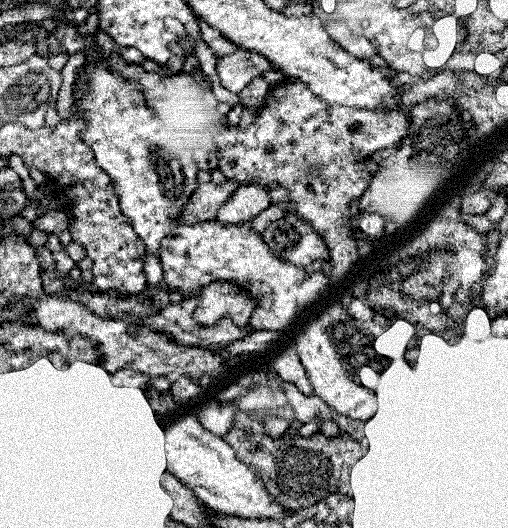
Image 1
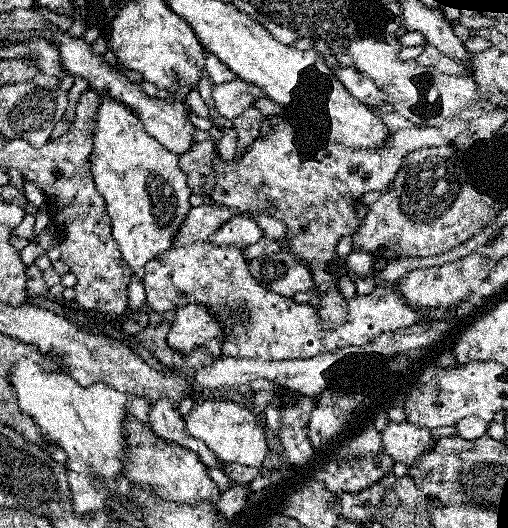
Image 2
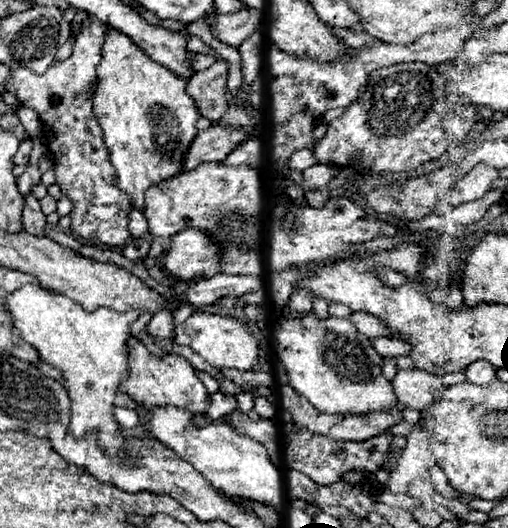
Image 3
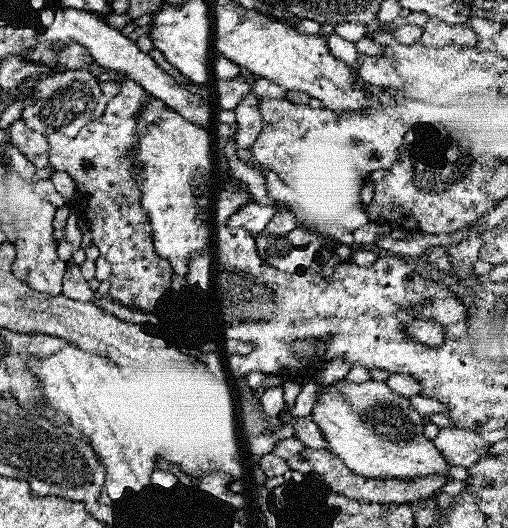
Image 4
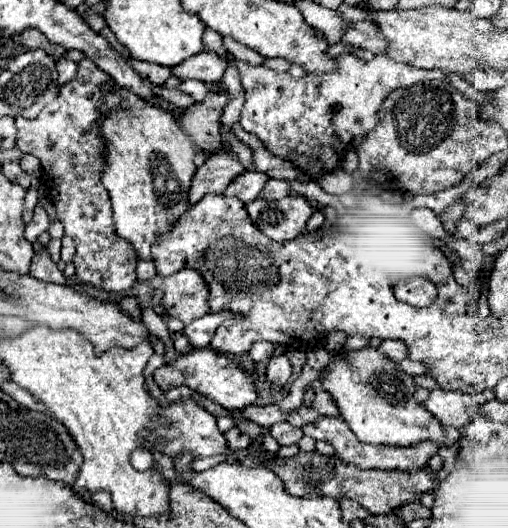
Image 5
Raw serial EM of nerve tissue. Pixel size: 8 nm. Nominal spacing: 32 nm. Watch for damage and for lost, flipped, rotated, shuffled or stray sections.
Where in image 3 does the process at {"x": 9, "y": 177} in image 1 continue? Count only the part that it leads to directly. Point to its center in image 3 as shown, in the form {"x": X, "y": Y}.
{"x": 8, "y": 122}

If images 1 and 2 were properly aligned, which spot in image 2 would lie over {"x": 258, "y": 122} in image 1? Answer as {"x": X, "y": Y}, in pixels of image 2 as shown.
{"x": 254, "y": 153}

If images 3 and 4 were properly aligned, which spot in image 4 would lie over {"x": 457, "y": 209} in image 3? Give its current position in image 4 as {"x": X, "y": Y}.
{"x": 498, "y": 268}

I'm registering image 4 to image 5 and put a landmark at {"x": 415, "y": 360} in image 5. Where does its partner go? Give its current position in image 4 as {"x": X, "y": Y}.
{"x": 422, "y": 397}

